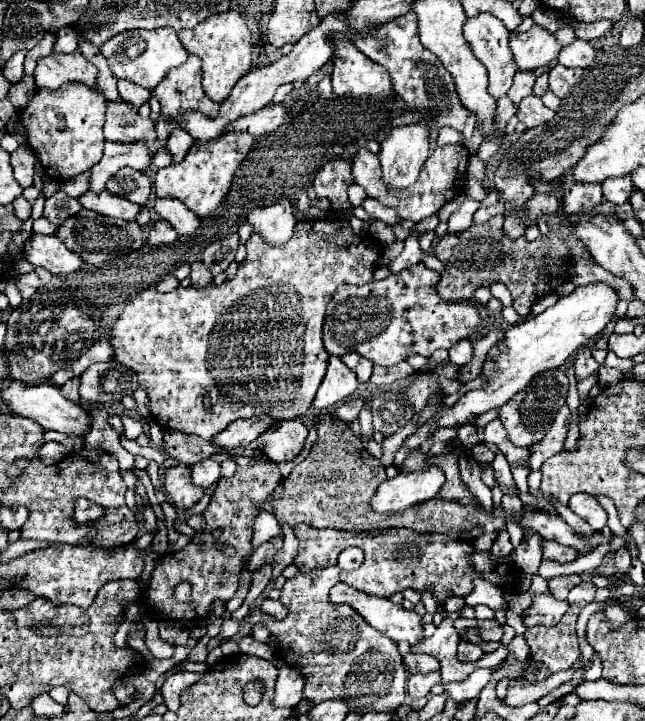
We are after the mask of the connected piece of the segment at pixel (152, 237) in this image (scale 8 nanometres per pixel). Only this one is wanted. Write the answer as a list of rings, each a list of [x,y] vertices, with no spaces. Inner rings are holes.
[[[157,220],[151,230],[149,230],[149,236],[147,236],[147,242],[151,246],[161,246],[161,244],[171,244],[177,240],[177,234],[173,230],[173,226],[165,220]]]

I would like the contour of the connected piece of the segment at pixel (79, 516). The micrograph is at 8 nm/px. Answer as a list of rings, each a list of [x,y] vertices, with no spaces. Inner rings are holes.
[[[79,498],[77,500],[77,504],[75,504],[75,522],[79,522],[79,524],[85,524],[85,522],[93,522],[93,520],[97,520],[97,518],[101,518],[103,516],[103,508],[101,506],[97,506],[97,504],[93,504],[93,502],[89,502],[89,500],[85,500],[85,498]]]

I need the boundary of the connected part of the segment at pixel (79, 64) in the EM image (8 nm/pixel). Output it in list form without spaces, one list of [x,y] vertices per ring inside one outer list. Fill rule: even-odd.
[[[79,50],[71,54],[51,52],[41,58],[35,68],[35,84],[37,88],[59,88],[67,82],[83,82],[89,88],[97,84],[97,68],[83,58]]]

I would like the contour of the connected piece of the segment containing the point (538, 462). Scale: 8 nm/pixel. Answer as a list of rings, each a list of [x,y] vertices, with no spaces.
[[[565,403],[557,411],[553,426],[545,434],[545,438],[537,446],[531,446],[531,460],[529,460],[531,470],[539,470],[547,458],[551,458],[553,454],[559,454],[563,450],[565,436],[569,430],[569,422],[571,422],[571,411]]]

